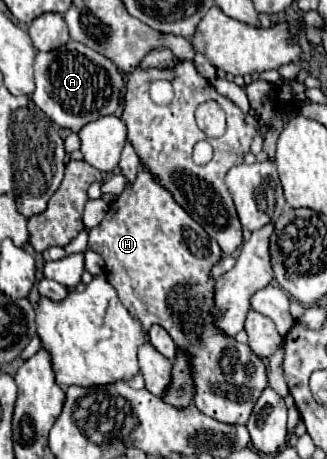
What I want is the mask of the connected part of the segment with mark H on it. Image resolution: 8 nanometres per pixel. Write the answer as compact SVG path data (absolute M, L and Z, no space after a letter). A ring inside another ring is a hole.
M140 164L136 180L128 184L124 192L110 204L104 220L88 232L88 250L94 250L104 258L108 282L116 288L116 294L126 310L140 320L142 330L148 332L150 326L158 322L172 336L178 348L184 348L192 354L196 408L224 424L246 424L256 400L268 386L268 380L266 366L250 350L250 346L238 344L234 338L226 338L226 334L218 332L214 326L210 314L210 306L214 304L214 278L210 276L210 268L222 258L222 250L218 242L214 242L206 230L192 220L192 216L180 204L176 204L172 194L156 180L152 172L146 170L144 164Z

